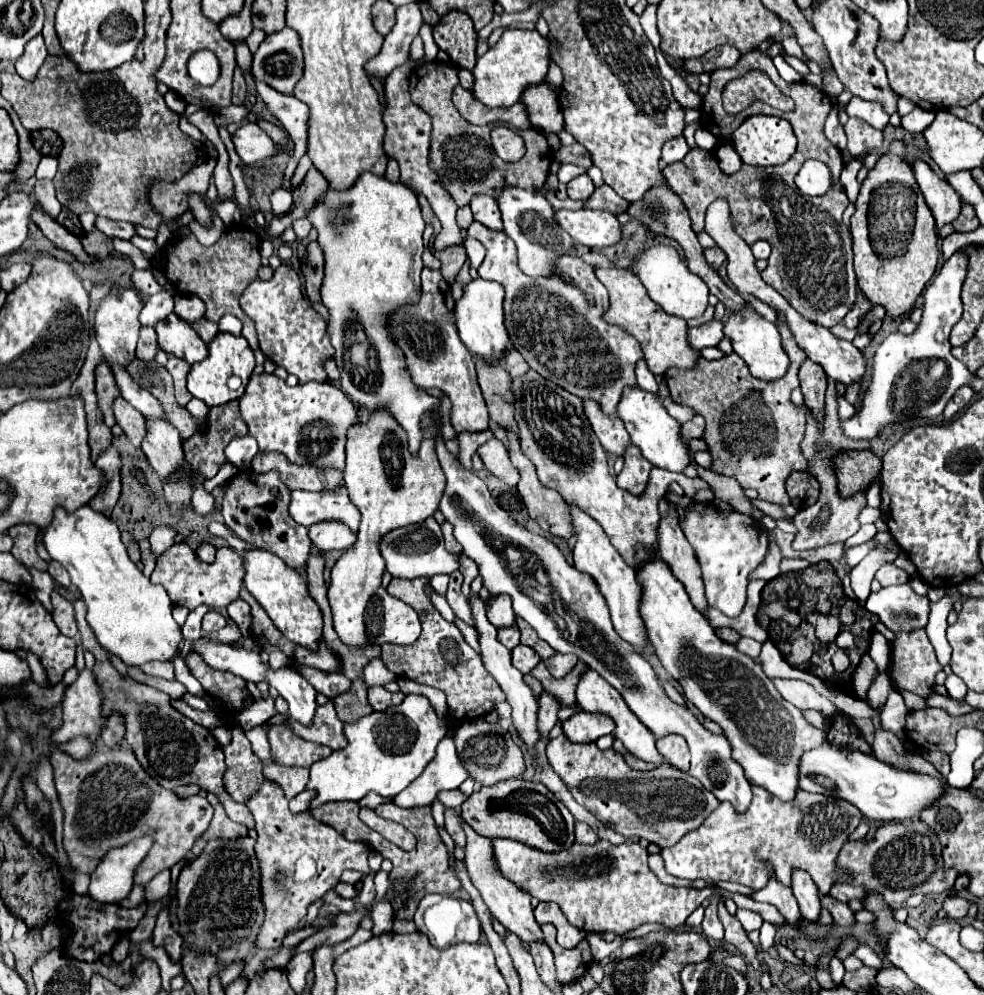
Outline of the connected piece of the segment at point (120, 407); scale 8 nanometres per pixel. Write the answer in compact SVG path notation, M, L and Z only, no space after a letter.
M120 396L112 402L112 412L114 412L116 424L124 430L126 438L138 448L144 436L144 416L138 410L134 410L128 402L124 402L124 398Z

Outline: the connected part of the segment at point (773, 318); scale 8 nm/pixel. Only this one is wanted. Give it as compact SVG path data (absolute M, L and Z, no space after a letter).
M744 296L750 304L754 304L754 308L758 308L758 312L762 314L762 316L766 316L770 322L776 322L776 324L780 324L780 318L778 318L778 314L772 310L772 308L768 308L768 306L764 306L764 302L760 302L758 298L752 298L752 296Z

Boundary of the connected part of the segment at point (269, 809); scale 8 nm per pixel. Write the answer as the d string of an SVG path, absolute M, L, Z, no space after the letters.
M266 782L258 794L254 794L246 806L256 820L256 856L260 858L262 894L266 906L266 920L256 940L258 948L278 948L284 936L298 928L298 922L306 916L306 908L328 892L344 870L358 870L364 876L372 874L368 866L368 848L360 842L348 842L332 826L312 818L310 812L292 814L282 788L274 782Z

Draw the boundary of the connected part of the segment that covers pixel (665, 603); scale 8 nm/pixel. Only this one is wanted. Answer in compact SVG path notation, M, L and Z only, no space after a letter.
M638 544L636 560L640 560L640 566L638 566L640 570L636 570L636 580L642 588L640 616L646 624L650 644L654 646L656 656L660 658L664 670L674 680L680 682L684 696L706 718L714 720L724 730L724 736L728 738L728 742L732 746L732 758L744 768L748 782L752 782L754 786L762 786L764 790L768 790L770 794L774 794L776 798L780 798L784 802L794 800L796 792L800 790L800 774L798 774L800 758L804 752L822 746L826 742L824 740L826 734L822 730L814 728L812 724L808 724L796 706L792 706L792 704L784 702L784 698L780 698L780 694L772 686L770 678L762 672L762 668L756 660L748 658L746 654L740 654L734 644L726 644L714 634L708 620L692 606L682 582L672 574L672 570L658 556L658 552L652 550L652 546Z

